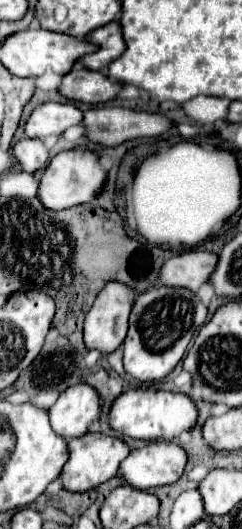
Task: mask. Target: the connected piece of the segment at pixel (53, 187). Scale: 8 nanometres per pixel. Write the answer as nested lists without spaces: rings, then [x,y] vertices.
[[[85,148],[65,150],[65,152],[59,152],[45,168],[39,182],[37,198],[43,202],[43,206],[47,206],[47,210],[65,210],[71,206],[79,206],[79,204],[91,202],[101,192],[105,176],[107,176],[107,170],[99,164],[93,152]]]

